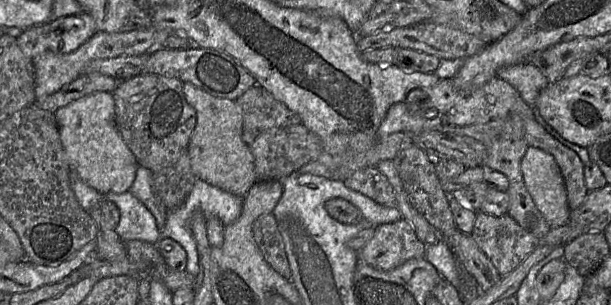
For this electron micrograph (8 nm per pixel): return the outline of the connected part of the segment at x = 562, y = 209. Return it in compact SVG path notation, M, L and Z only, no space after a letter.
M528 146L520 169L528 192L551 227L567 223L571 209L564 179L554 157L540 148Z

